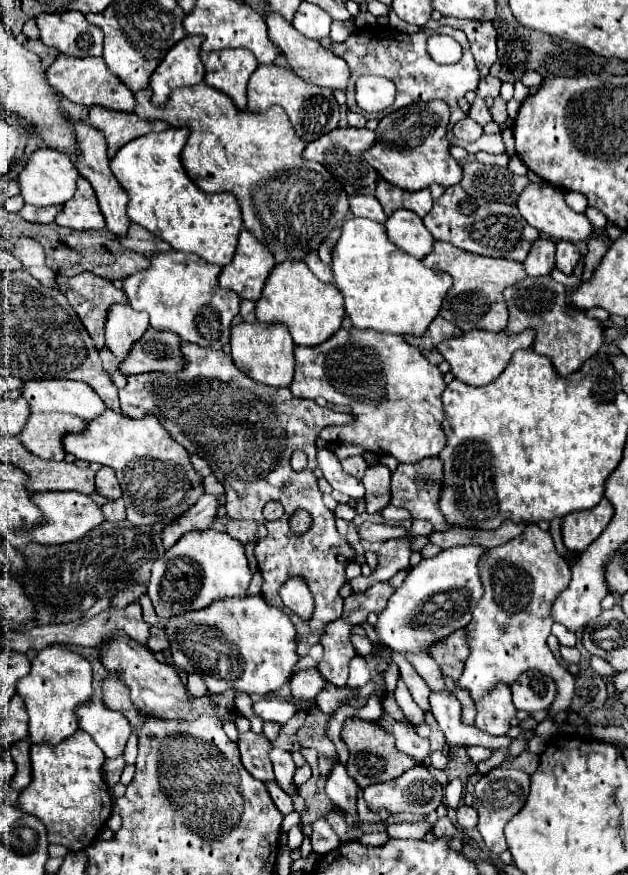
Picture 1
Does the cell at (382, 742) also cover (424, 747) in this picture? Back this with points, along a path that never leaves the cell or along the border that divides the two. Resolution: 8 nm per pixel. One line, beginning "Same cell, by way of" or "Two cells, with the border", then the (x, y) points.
Two cells, with the border (373, 723), (373, 725), (379, 726), (395, 738), (396, 748), (401, 753), (407, 754), (413, 761), (420, 764)

